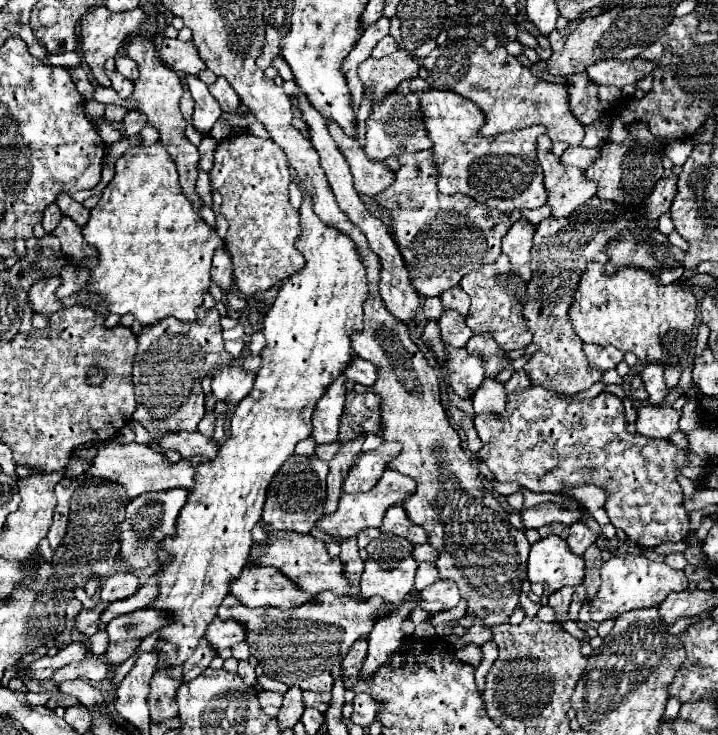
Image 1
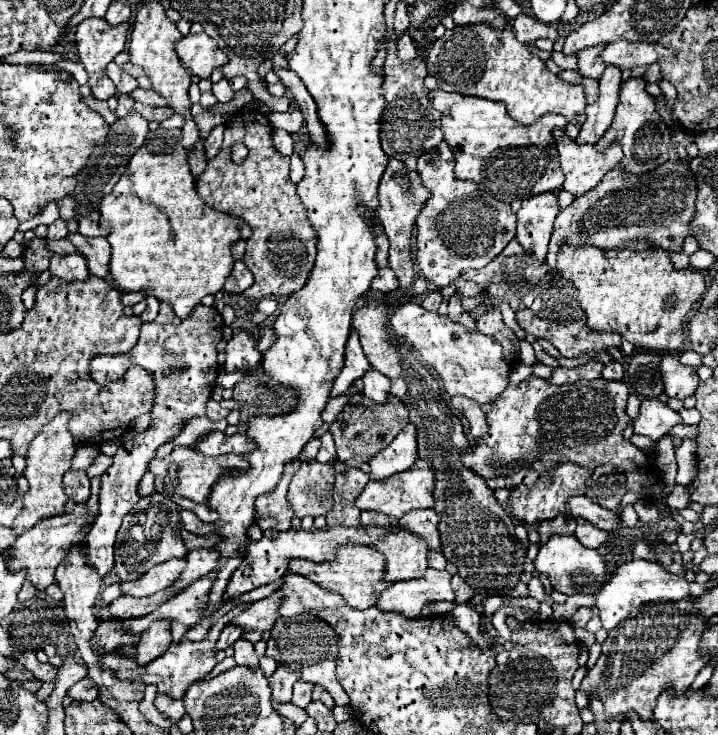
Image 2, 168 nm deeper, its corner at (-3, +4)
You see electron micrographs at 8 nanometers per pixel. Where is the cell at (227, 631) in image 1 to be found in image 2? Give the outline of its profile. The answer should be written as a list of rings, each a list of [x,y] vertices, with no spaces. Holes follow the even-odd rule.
[[[275,592],[269,598],[253,602],[233,622],[239,624],[245,632],[253,632],[253,630],[265,632],[265,630],[271,630],[273,624],[277,622],[277,618],[279,618],[279,604],[281,602],[283,602],[283,596],[279,596],[279,592]]]

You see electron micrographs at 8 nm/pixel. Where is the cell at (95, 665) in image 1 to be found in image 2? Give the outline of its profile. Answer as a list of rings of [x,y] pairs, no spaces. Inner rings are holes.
[[[239,602],[239,604],[233,606],[223,618],[219,618],[217,622],[213,622],[211,628],[209,628],[209,632],[207,632],[207,636],[205,636],[203,640],[193,642],[193,640],[189,640],[187,636],[183,636],[179,642],[173,642],[163,656],[155,658],[153,662],[149,662],[149,664],[145,664],[145,666],[139,666],[133,658],[121,658],[121,656],[115,654],[115,652],[103,656],[103,658],[101,658],[101,666],[103,666],[103,668],[113,668],[115,674],[117,674],[117,678],[121,678],[121,680],[135,680],[135,678],[137,678],[137,680],[141,680],[141,682],[145,682],[145,684],[157,684],[159,692],[169,694],[171,698],[183,698],[183,692],[187,690],[187,686],[189,686],[191,682],[195,682],[195,680],[201,680],[201,676],[209,674],[211,668],[217,664],[217,660],[215,660],[215,640],[219,640],[221,628],[223,628],[225,624],[229,624],[229,620],[233,620],[239,612],[243,612],[243,608],[247,608],[247,604],[249,604],[249,602]]]

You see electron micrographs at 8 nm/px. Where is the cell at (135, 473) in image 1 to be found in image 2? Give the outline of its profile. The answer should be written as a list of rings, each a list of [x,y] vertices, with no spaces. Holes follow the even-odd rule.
[[[179,446],[179,448],[175,448],[167,458],[153,458],[151,464],[149,464],[149,470],[151,470],[155,476],[163,476],[165,488],[167,488],[171,494],[179,494],[179,496],[183,496],[183,498],[189,498],[189,500],[193,500],[195,504],[207,504],[207,496],[211,494],[211,488],[215,486],[215,480],[219,480],[217,476],[223,476],[223,474],[227,474],[227,472],[247,470],[247,458],[237,456],[237,454],[225,454],[225,456],[211,458],[211,456],[203,456],[203,454],[195,452],[193,446]],[[169,464],[177,464],[177,466],[179,466],[179,472],[177,472],[179,484],[177,484],[177,486],[175,486],[173,480],[169,478],[169,472],[167,472]]]

